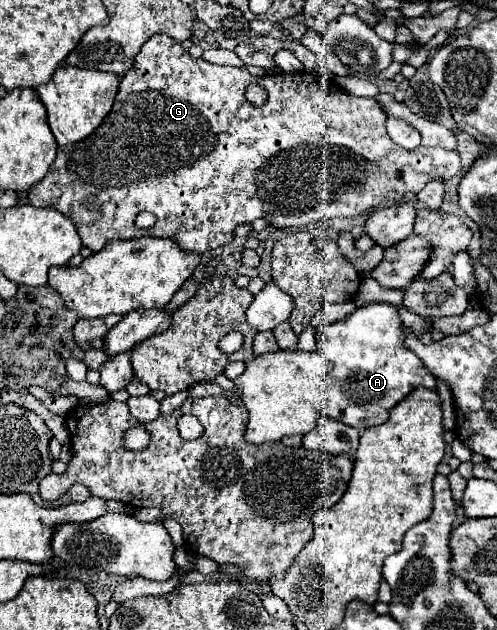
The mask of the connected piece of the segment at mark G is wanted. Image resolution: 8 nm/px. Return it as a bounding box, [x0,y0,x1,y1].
[28,34,462,254]

